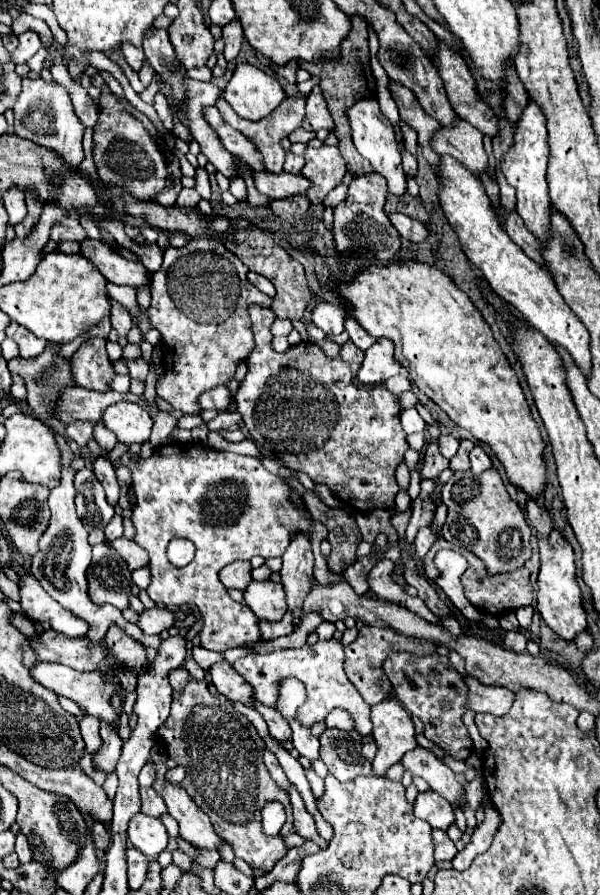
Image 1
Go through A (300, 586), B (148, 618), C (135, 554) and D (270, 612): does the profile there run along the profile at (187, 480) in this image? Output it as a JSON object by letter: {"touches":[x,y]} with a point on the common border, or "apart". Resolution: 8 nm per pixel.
{"A":{"touches":[292,538]},"B":{"touches":[166,606]},"C":{"touches":[144,549]},"D":{"touches":[252,611]}}

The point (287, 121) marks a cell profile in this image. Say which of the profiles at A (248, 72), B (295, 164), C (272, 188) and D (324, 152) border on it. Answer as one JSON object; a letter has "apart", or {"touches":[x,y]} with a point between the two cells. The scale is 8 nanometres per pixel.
{"A":{"touches":[250,119]},"B":{"touches":[283,161]},"C":{"touches":[274,172]},"D":"apart"}

